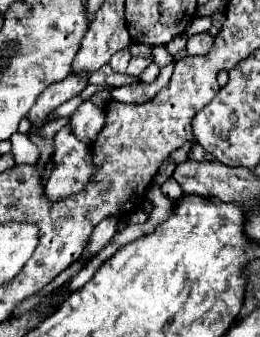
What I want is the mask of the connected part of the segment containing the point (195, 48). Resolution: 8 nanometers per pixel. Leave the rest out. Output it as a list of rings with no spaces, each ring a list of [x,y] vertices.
[[[195,34],[187,42],[187,54],[197,56],[197,54],[207,54],[213,46],[213,36],[211,34]]]

